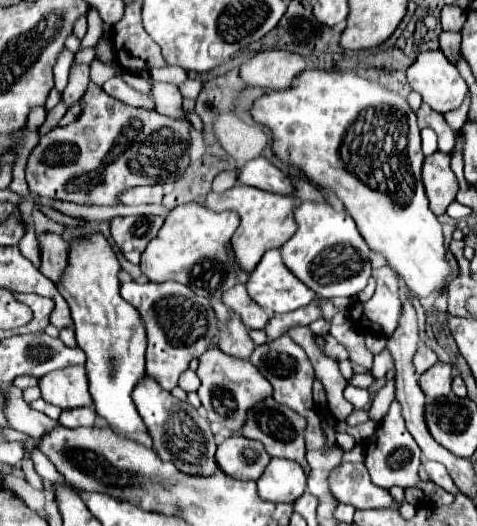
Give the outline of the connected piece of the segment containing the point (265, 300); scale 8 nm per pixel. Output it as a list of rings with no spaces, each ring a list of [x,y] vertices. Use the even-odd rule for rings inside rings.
[[[270,249],[262,259],[260,263],[256,265],[256,269],[250,273],[250,279],[246,283],[246,289],[248,289],[248,295],[266,311],[272,311],[272,313],[288,313],[288,311],[294,311],[298,307],[304,307],[308,305],[316,293],[306,287],[282,261],[282,255],[280,255],[280,249]]]

